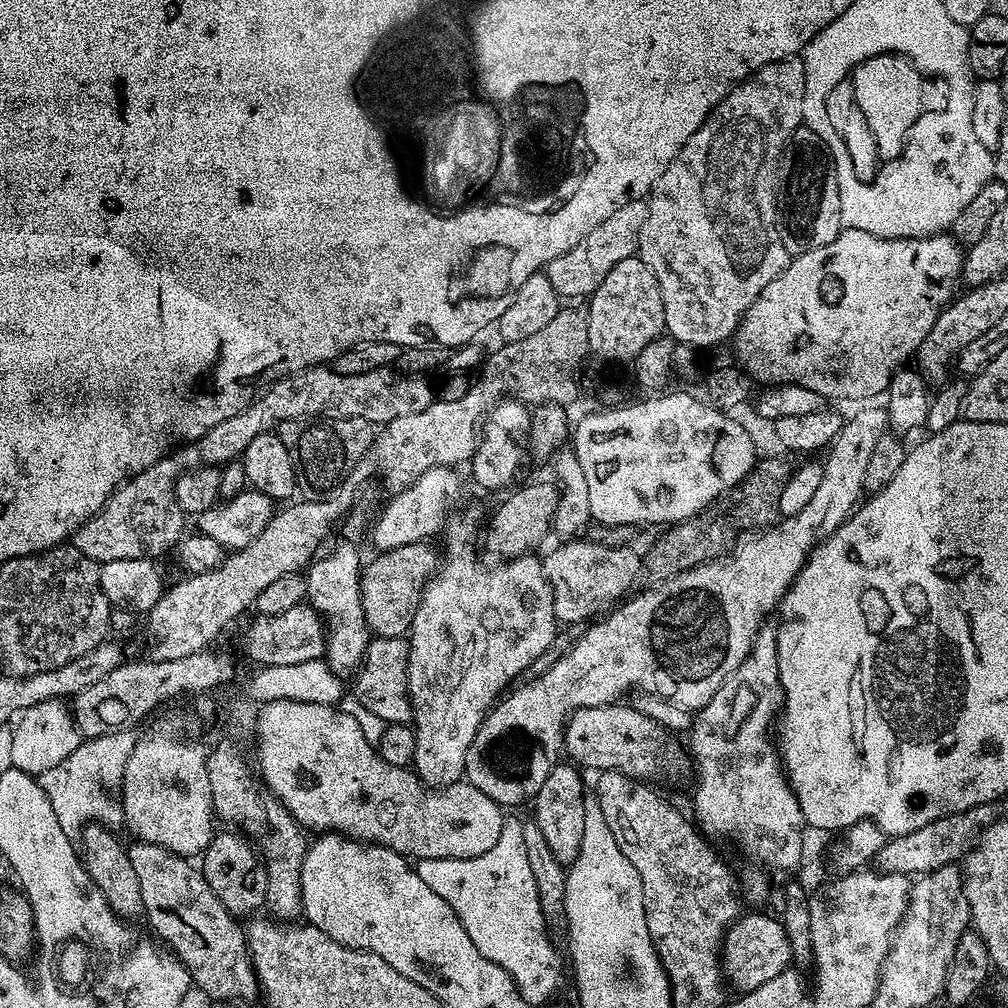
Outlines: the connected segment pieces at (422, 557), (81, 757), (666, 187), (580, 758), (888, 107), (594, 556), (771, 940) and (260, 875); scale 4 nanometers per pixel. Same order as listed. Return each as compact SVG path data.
M431 543L407 544L381 551L363 565L360 574L360 598L369 629L376 636L404 636L412 627L420 595L438 567Z
M132 730L107 732L85 739L68 758L38 776L64 832L76 834L88 824L115 826L123 821L123 807L115 799L112 801L104 797L104 787L115 789L124 779L124 764L130 758L137 739L137 733Z
M789 58L779 60L773 64L768 64L764 68L759 68L755 74L748 79L737 84L732 89L732 93L712 110L712 113L702 122L700 127L691 138L682 146L682 150L662 170L662 174L656 180L656 185L648 193L648 213L646 222L642 222L642 234L640 235L640 247L638 255L646 266L658 278L658 286L662 290L662 310L664 311L664 326L667 335L671 336L677 344L688 344L695 350L701 348L712 348L715 344L731 341L737 325L744 317L744 311L755 302L758 294L778 274L782 274L788 268L790 259L786 246L782 246L782 238L776 229L776 167L780 161L780 156L784 152L784 147L788 145L788 139L794 135L797 128L804 122L802 114L802 98L806 98L806 74L804 73L804 61L800 58Z
M613 702L593 708L579 708L572 713L568 723L564 725L563 751L567 759L575 762L581 769L596 768L597 773L621 772L637 782L656 782L652 780L659 776L672 780L684 768L685 749L680 749L671 739L675 740L662 725L648 718L646 714L638 714L638 710L634 710L627 703Z
M896 53L871 56L853 68L846 79L842 80L842 84L848 84L848 92L852 94L850 102L860 112L864 130L870 136L873 152L872 168L876 172L882 165L891 163L900 156L908 131L918 117L941 103L941 95L939 98L935 86L928 80L931 79L925 78L908 57Z
M572 538L560 542L548 557L543 557L542 563L554 594L556 619L564 626L584 624L599 617L605 610L623 601L633 591L632 583L642 576L639 551L636 553L632 546L598 544L591 538Z
M760 910L753 912L756 912L753 916L745 915L737 920L724 933L722 941L722 975L740 994L762 986L762 982L770 982L770 978L778 978L778 974L789 971L792 964L790 938L786 938L783 923L775 915L763 916Z
M236 830L217 831L202 853L202 873L207 885L214 890L217 898L226 906L229 913L237 918L253 915L259 907L265 905L266 870L264 861L257 849L243 840Z

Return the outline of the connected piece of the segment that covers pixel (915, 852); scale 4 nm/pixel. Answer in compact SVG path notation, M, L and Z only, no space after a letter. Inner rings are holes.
M995 803L979 804L965 812L955 812L934 822L926 822L926 826L910 830L910 834L885 839L876 849L875 871L898 872L912 878L917 874L933 872L947 864L963 861L981 833L998 819L996 807Z

